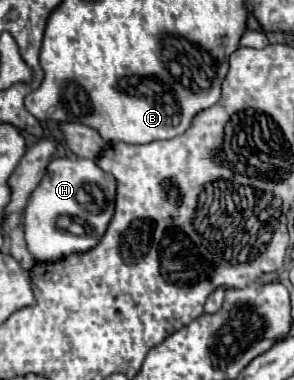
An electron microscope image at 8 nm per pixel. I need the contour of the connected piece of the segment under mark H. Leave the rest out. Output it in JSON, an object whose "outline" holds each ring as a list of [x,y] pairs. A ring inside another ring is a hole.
{"outline":[[[52,159],[48,165],[48,171],[44,175],[44,179],[40,181],[40,185],[32,191],[28,205],[26,205],[26,213],[24,213],[24,237],[28,243],[28,251],[32,253],[32,257],[36,261],[58,261],[62,257],[68,257],[72,253],[86,253],[90,249],[94,249],[102,235],[106,233],[112,217],[114,217],[114,209],[116,209],[116,179],[110,173],[104,173],[92,159]],[[58,215],[68,215],[68,217],[82,217],[88,225],[92,225],[92,233],[86,233],[84,237],[72,235],[68,231],[60,231],[56,229],[54,221],[58,219]]]}

